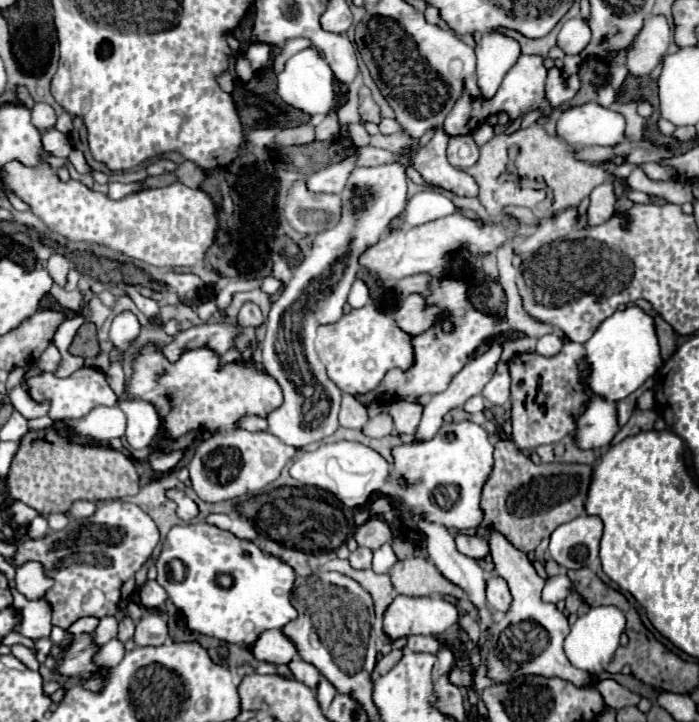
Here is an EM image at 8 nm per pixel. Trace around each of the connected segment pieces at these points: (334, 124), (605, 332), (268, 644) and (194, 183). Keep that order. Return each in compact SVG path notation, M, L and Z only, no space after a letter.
M332 113L326 115L326 119L320 125L316 125L316 139L318 141L330 141L338 135L340 135L340 125Z
M628 305L606 317L584 343L588 363L588 387L606 401L620 401L640 389L660 369L660 347L654 317L638 305Z
M268 629L260 633L256 645L252 645L250 651L258 661L268 663L288 663L294 659L294 655L298 655L290 639L280 629Z
M184 161L184 163L178 165L178 169L176 169L176 177L178 177L184 185L188 185L188 187L192 187L192 189L198 189L200 183L204 181L204 177L206 177L206 171L200 169L200 167L198 167L196 163L192 163L192 161Z

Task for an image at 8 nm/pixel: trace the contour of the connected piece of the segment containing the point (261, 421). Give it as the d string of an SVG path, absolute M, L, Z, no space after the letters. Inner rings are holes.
M244 417L238 421L238 427L246 431L268 431L268 423L264 417Z

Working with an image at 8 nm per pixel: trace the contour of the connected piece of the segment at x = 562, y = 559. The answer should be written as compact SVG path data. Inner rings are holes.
M580 515L560 525L552 537L548 553L566 569L582 569L598 559L598 543L602 537L602 519Z

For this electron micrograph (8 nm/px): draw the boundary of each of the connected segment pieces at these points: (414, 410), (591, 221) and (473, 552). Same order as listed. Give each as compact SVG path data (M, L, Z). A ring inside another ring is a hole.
M396 403L392 405L390 409L390 415L394 419L394 427L400 435L414 435L416 429L418 429L418 423L420 423L420 417L422 417L422 409L424 405L422 403Z
M606 181L598 185L590 193L590 207L588 207L588 225L600 225L614 215L614 201L616 195L612 191L612 183Z
M458 535L456 537L456 549L466 555L472 557L476 561L484 561L490 553L488 553L488 541L484 541L484 537L478 535Z

